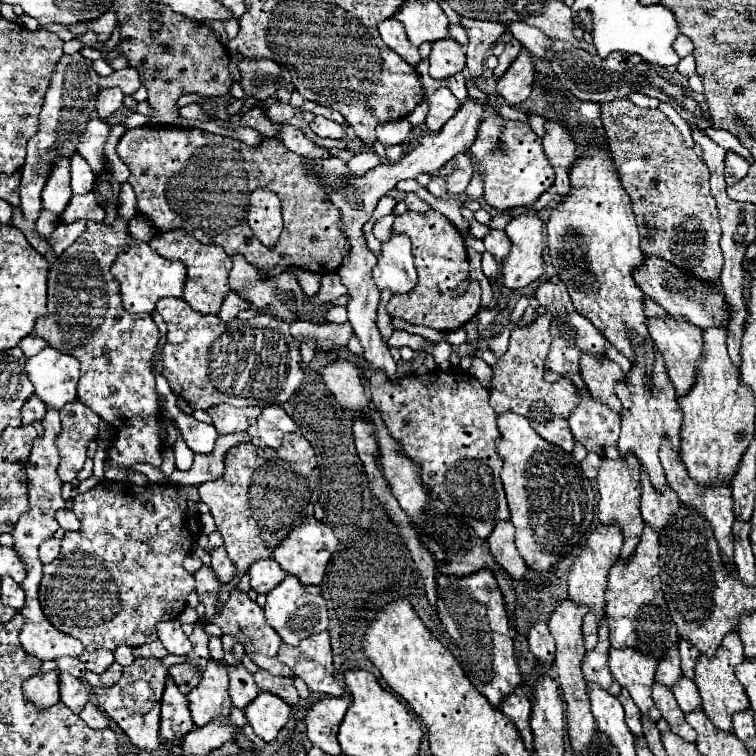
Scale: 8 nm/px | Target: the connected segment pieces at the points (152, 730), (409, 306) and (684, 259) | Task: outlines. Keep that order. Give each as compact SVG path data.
M136 658L130 666L124 668L122 678L112 688L92 688L94 702L100 710L118 722L126 732L130 742L144 750L156 750L160 746L158 728L160 728L160 700L164 694L168 670L158 658Z
M428 210L424 214L416 211L406 211L396 217L392 226L393 232L410 235L412 254L418 282L410 294L392 296L386 304L386 310L392 318L402 318L410 324L422 324L426 328L450 332L458 330L466 322L470 322L480 306L480 284L474 280L470 286L460 294L452 296L452 292L468 278L468 258L466 258L466 244L458 228L454 228L446 216L436 210Z
M612 100L602 104L602 124L608 134L610 152L622 186L632 200L642 252L664 258L682 270L690 270L690 274L694 274L702 282L718 284L722 274L720 270L724 266L720 250L722 232L716 202L714 198L710 198L710 172L706 170L706 164L698 156L694 156L694 150L684 144L680 132L674 130L674 124L660 110L638 108L630 100Z

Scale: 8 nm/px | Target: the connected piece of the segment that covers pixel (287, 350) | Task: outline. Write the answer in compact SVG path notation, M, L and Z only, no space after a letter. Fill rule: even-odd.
M162 298L156 306L156 312L168 324L168 344L162 348L164 360L164 376L170 388L182 396L192 410L208 410L222 402L232 406L254 406L256 398L264 398L266 402L284 404L290 400L304 378L300 346L290 336L290 324L284 320L276 320L268 314L260 314L250 320L222 322L218 316L212 314L198 314L194 312L182 298Z

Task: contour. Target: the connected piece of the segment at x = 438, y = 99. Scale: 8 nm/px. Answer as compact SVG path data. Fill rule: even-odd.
M438 88L434 94L426 96L430 112L426 116L426 126L432 132L442 130L442 126L456 114L456 110L460 108L458 100L454 98L454 94L450 94L448 88Z

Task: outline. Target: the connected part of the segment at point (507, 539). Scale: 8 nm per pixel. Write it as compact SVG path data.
M498 522L496 528L492 530L490 538L490 552L494 554L496 562L514 578L520 580L526 572L526 562L522 560L522 556L518 554L516 546L514 546L514 526L512 522Z

